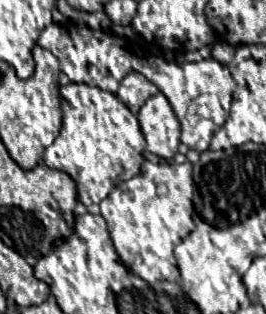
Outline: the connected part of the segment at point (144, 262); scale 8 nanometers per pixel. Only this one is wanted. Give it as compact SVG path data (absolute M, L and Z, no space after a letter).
M167 160L157 163L144 161L140 175L118 183L116 189L100 203L102 217L108 223L108 233L118 257L146 283L180 279L172 251L194 227L192 198L195 188L190 161L182 165Z

